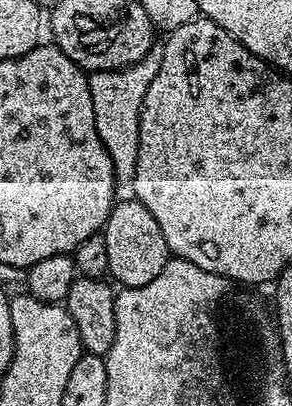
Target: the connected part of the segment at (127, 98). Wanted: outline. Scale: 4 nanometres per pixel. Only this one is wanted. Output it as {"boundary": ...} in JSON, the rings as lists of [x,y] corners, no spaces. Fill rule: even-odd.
{"boundary":[[[156,40],[148,52],[134,64],[125,66],[124,69],[100,70],[99,78],[92,74],[88,76],[97,134],[105,144],[109,158],[113,160],[115,179],[119,183],[131,183],[135,176],[136,156],[139,155],[139,114],[148,87],[160,70],[164,46],[163,41]]]}

